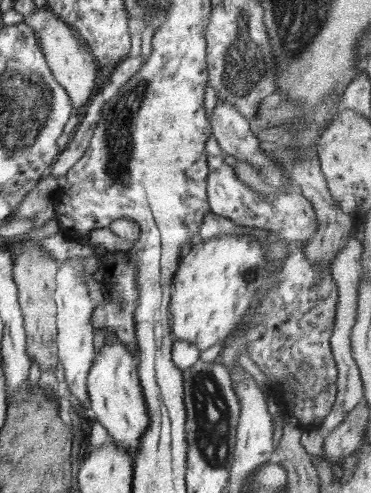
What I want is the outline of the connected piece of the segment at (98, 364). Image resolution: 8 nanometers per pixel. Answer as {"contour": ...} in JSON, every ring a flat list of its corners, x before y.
{"contour":[[118,339,113,341,115,341,113,344,104,344,99,350,99,356,94,359,89,372,87,379,89,408,96,416,96,421,103,425,109,437,115,440,115,444,131,456,132,465,135,465,141,436,149,426,149,412,142,386,139,384,135,355,131,355]]}

